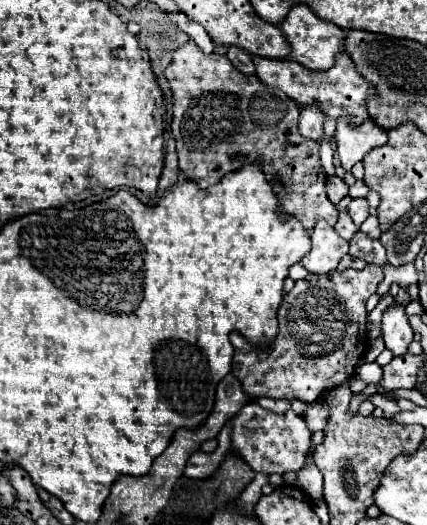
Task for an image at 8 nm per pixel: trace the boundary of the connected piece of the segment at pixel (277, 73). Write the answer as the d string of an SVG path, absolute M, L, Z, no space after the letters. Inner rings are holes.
M340 51L338 57L334 57L334 65L326 71L310 71L292 59L266 59L256 55L252 55L252 63L262 83L282 89L298 105L316 105L318 109L322 109L322 113L330 115L332 119L340 115L350 117L354 123L368 119L366 99L374 93L374 87L366 83L362 75L358 75L352 59L344 51Z

